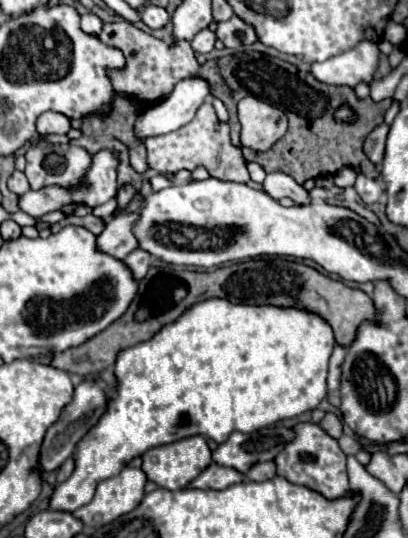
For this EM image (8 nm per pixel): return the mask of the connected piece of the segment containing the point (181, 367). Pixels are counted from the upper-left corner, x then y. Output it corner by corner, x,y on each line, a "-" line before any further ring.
220,298
198,302
180,322
168,324
150,340
118,352
114,366
118,382
116,394
110,396
106,412
96,426
76,444
76,468
66,482
56,486
50,508
78,510
92,500
98,482
120,474
130,460
150,448
196,434
222,444
234,430
254,432
318,408
328,394
326,376
332,350
332,328
316,314
304,310
276,310
276,306
236,306
232,302
220,302

